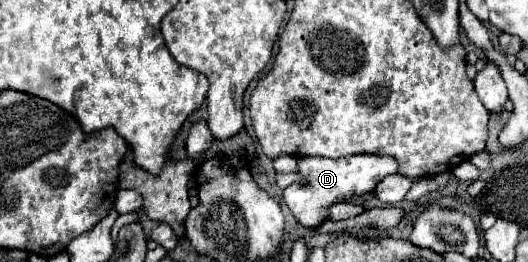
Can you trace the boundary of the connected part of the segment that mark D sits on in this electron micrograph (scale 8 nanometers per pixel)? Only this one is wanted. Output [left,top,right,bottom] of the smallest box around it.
[283,155,399,230]

